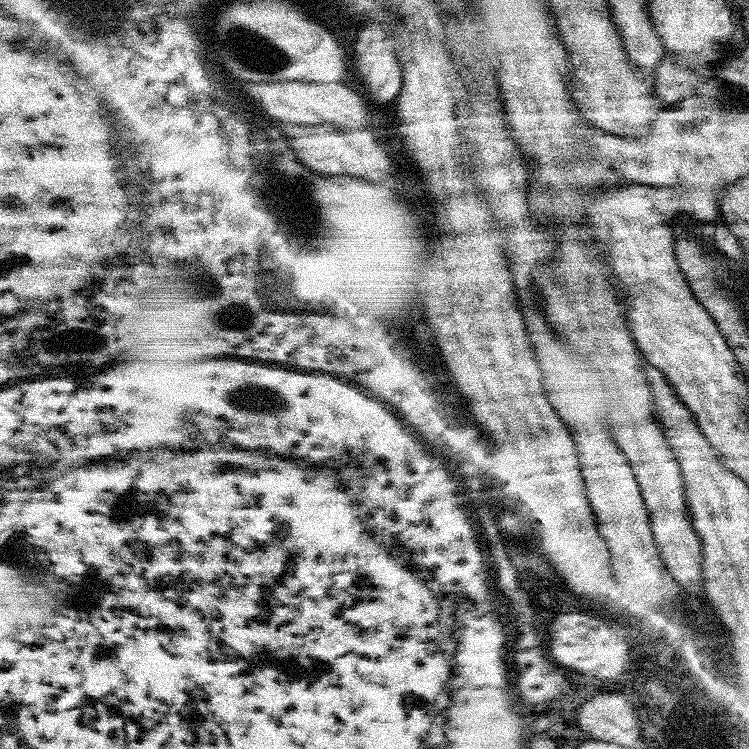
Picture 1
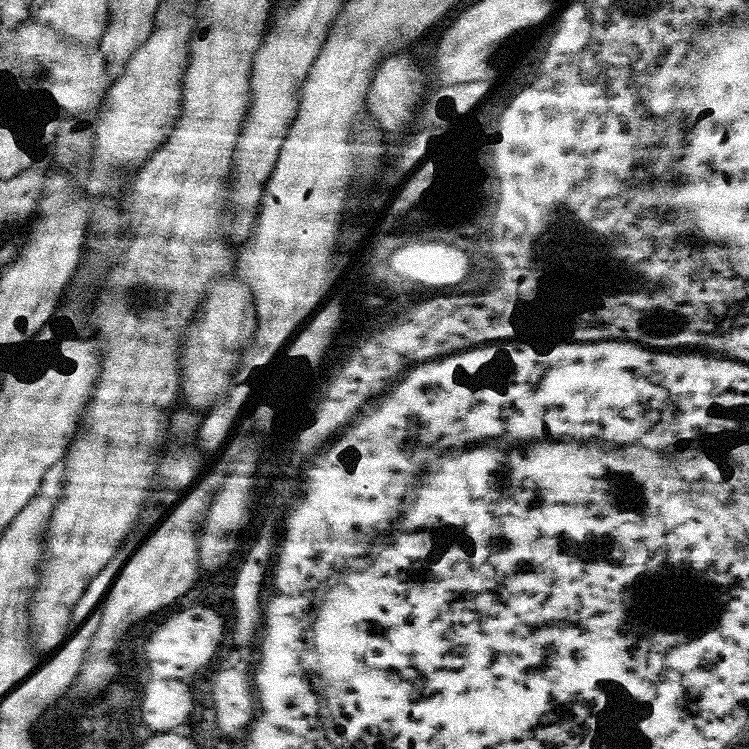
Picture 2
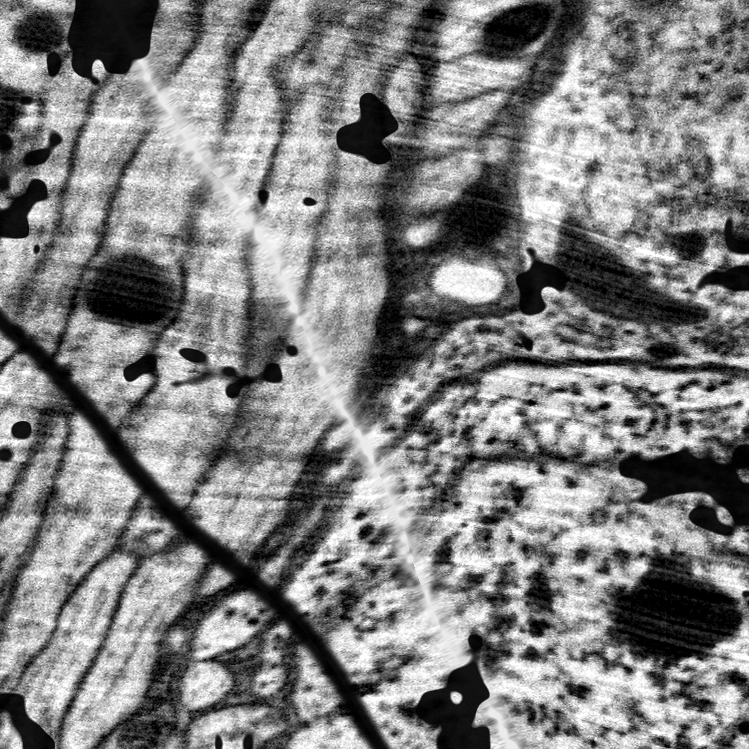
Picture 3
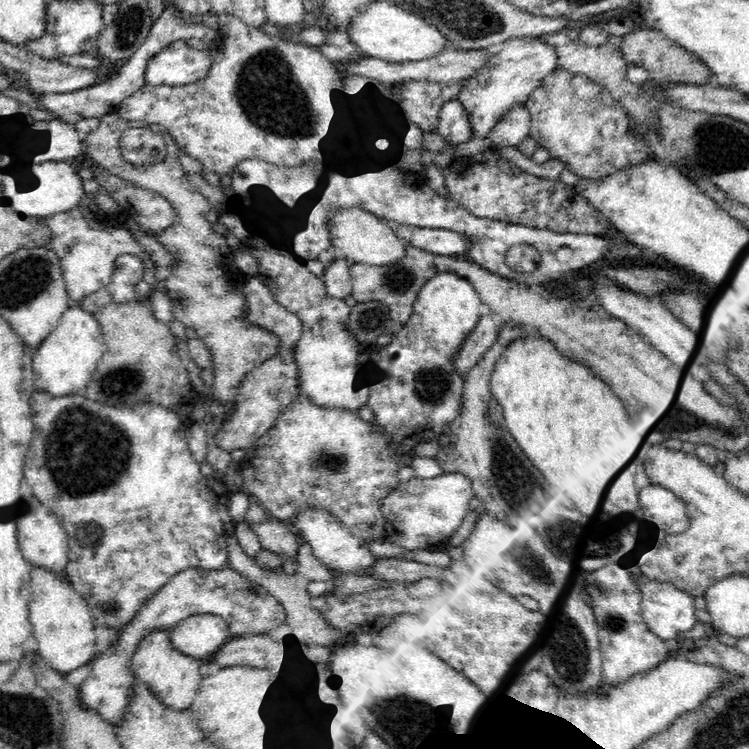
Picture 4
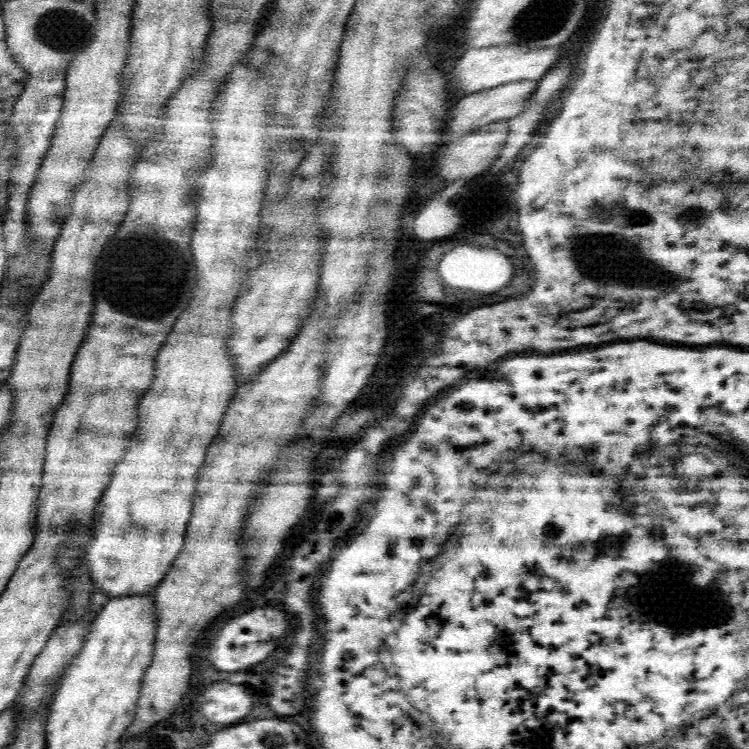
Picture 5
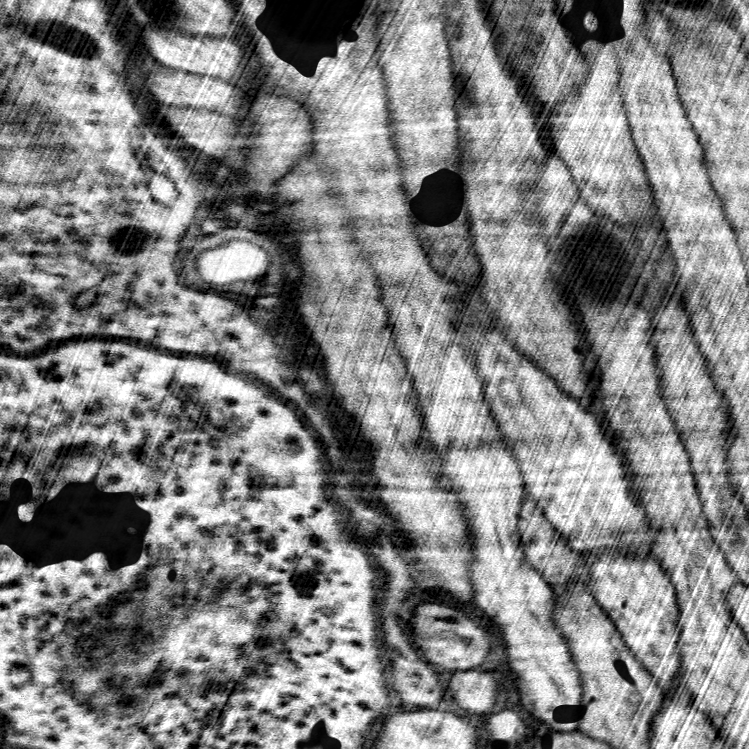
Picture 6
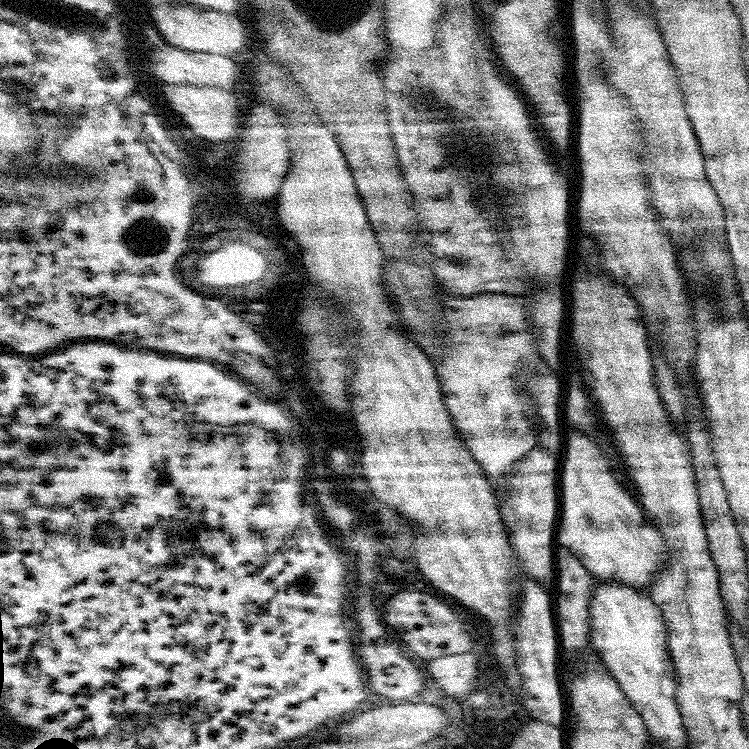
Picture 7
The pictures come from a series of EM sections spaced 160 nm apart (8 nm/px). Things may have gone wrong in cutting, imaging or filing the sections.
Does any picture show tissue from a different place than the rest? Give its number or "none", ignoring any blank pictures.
4

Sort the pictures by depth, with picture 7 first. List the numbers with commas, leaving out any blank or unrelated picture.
7, 6, 5, 3, 2, 1

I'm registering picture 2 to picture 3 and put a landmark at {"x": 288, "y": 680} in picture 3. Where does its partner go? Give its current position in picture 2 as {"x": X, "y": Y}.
{"x": 277, "y": 707}

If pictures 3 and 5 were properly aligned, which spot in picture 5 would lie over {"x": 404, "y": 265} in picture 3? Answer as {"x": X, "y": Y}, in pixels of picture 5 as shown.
{"x": 396, "y": 253}

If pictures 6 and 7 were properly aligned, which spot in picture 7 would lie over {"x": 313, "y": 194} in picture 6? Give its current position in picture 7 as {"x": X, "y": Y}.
{"x": 329, "y": 196}

